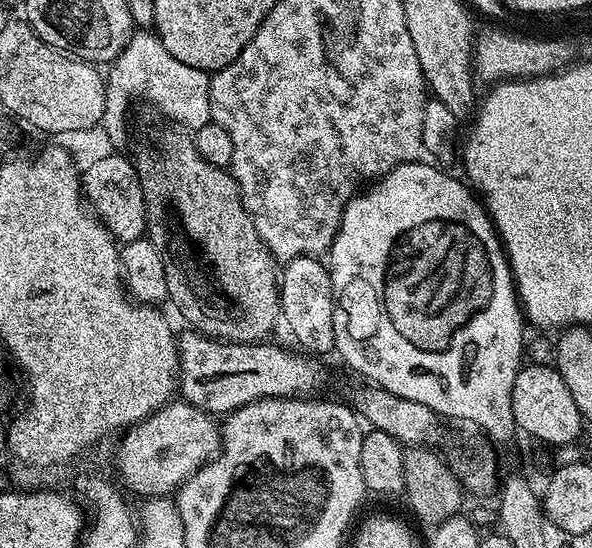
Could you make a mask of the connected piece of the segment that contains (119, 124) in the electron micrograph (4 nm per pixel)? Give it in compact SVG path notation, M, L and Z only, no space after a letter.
M140 29L132 34L120 56L112 60L106 71L104 88L106 109L102 127L108 130L112 139L119 137L120 130L124 127L124 118L128 115L128 106L135 99L145 99L150 106L157 107L165 115L165 120L183 125L192 133L212 122L209 72L182 65L182 61L178 61L178 57L172 56L166 45L162 45L159 35L148 29Z

